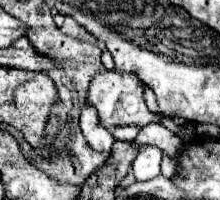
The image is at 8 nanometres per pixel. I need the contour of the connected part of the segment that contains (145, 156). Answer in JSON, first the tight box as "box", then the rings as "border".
{"box":[133,146,163,180],"border":[[[141,146],[135,160],[133,160],[133,174],[137,180],[151,180],[159,176],[159,164],[161,164],[163,152],[157,146]]]}

